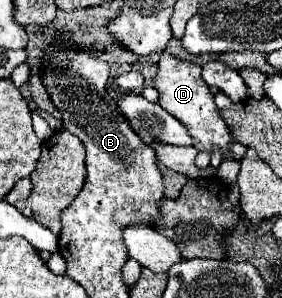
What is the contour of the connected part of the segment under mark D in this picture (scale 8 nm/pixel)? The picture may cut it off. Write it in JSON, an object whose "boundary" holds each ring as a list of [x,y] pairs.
{"boundary":[[[162,52],[154,84],[156,84],[156,90],[160,92],[160,106],[172,116],[176,116],[190,130],[190,136],[194,140],[192,146],[196,150],[212,152],[212,146],[226,148],[228,144],[232,144],[230,132],[226,130],[226,122],[222,122],[220,110],[214,104],[214,96],[210,94],[206,82],[202,82],[200,66],[196,62],[186,62],[186,60],[174,58],[168,52]]]}

